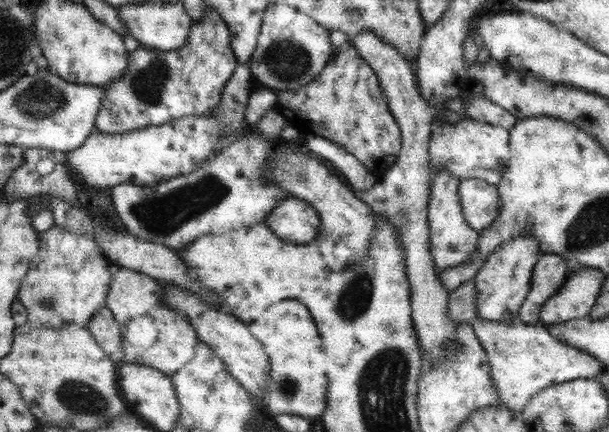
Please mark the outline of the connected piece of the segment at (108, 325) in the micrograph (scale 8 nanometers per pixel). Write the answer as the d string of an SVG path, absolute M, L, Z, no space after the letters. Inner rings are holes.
M104 306L98 310L86 328L106 354L114 358L121 356L120 341L122 336L120 327L110 309Z

